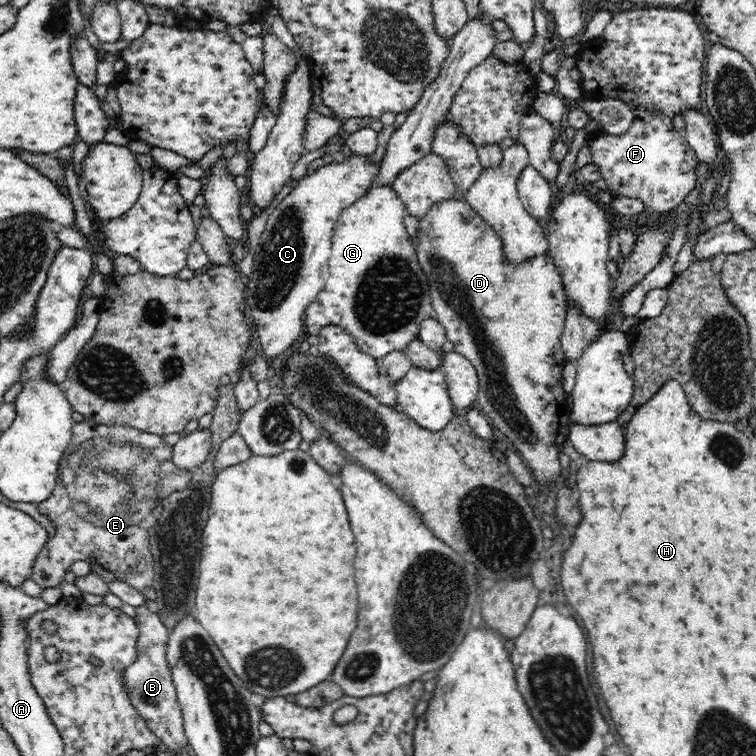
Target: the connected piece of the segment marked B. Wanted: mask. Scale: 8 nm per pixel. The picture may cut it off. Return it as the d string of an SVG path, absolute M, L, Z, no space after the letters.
M147 607L136 608L137 625L140 629L138 638L138 660L125 673L126 685L132 704L138 709L138 714L154 732L162 739L164 746L168 745L172 751L180 753L179 748L187 743L187 736L184 730L184 717L182 717L182 707L178 703L177 690L173 683L172 672L168 665L165 644L168 640L170 629L162 623L159 615L156 615Z

